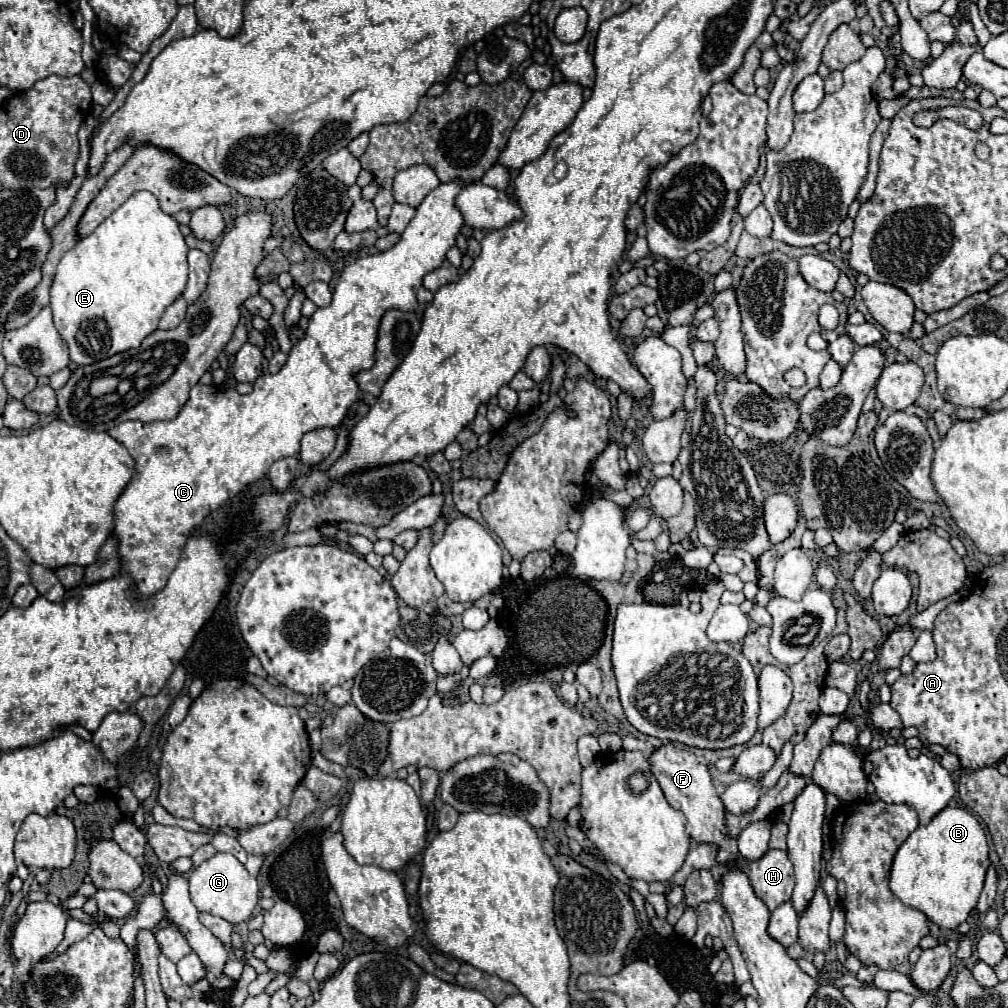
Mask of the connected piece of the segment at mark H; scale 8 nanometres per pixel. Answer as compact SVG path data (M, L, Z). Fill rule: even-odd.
M768 849L760 859L748 863L748 877L756 895L774 911L780 903L790 901L796 879L794 865L786 851Z

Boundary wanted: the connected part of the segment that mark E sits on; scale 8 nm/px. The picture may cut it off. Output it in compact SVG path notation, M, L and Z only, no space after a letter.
M148 191L134 193L106 221L102 221L88 237L80 239L58 263L50 289L50 309L60 337L70 349L70 359L82 367L116 353L140 347L142 339L156 331L166 307L182 295L188 279L186 263L188 245L178 223L160 211L158 201Z

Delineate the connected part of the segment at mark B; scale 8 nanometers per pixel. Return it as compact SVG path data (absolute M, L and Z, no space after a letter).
M946 807L900 845L890 869L890 889L908 907L922 911L942 929L956 929L974 909L988 871L988 843L982 825L962 807Z

